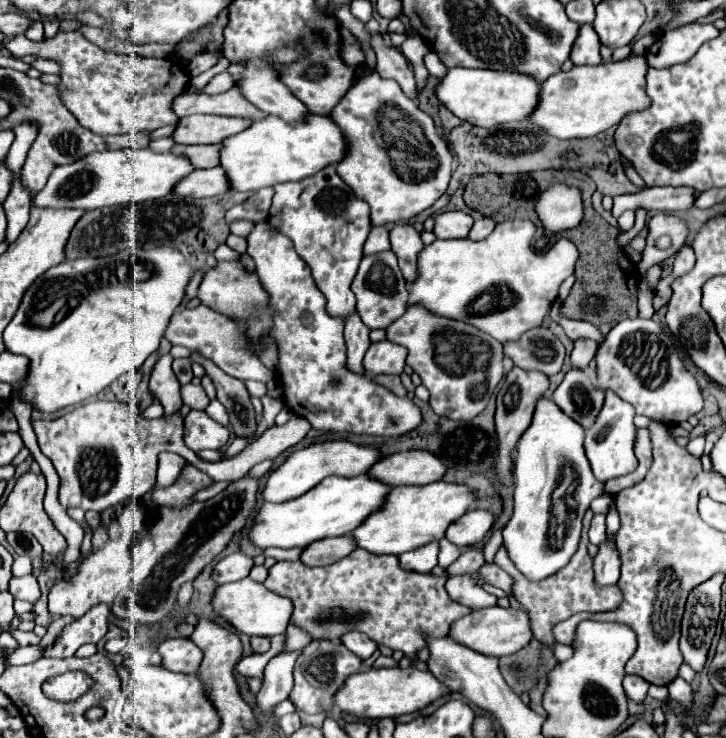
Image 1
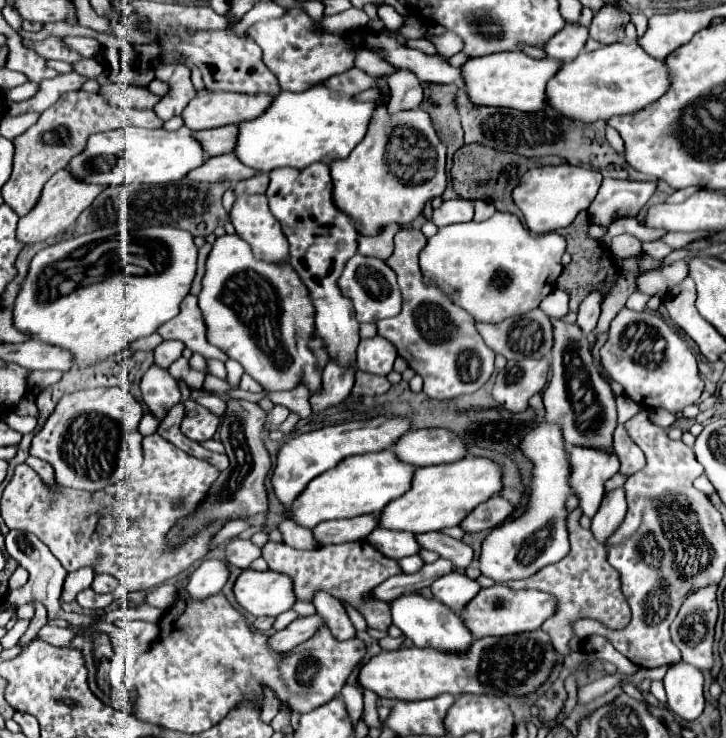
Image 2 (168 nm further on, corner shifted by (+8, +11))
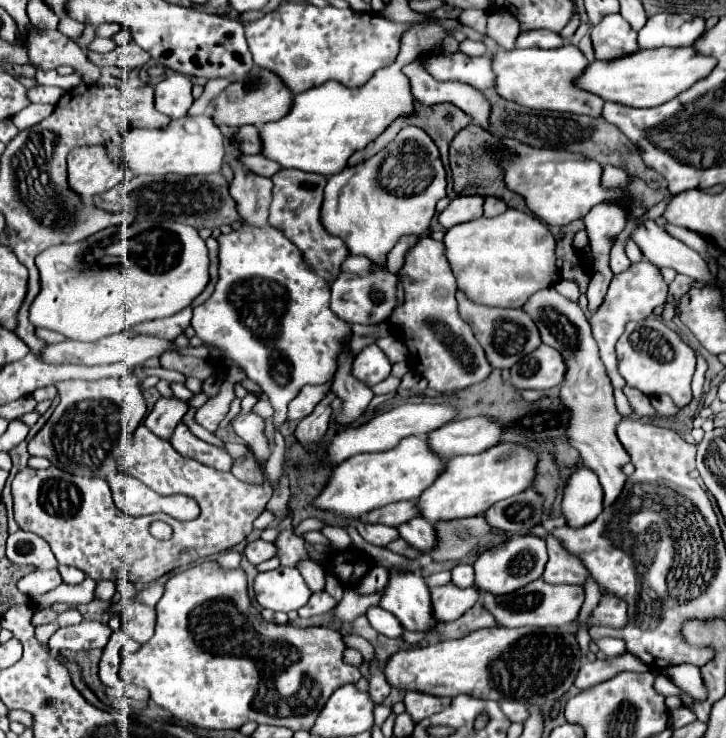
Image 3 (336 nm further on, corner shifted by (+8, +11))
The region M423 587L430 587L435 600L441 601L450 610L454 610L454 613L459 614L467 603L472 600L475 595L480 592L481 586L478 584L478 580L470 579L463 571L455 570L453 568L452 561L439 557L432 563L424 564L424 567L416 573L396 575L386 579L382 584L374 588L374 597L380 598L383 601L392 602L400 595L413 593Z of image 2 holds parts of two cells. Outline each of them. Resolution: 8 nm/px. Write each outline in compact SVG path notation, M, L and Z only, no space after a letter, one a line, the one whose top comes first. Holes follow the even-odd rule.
M439 557L432 563L424 564L424 567L416 573L396 575L386 579L382 584L374 588L374 597L383 601L392 602L400 595L413 593L423 587L431 587L433 581L447 575L452 571L452 561Z
M455 569L433 581L430 587L435 600L457 614L480 592L480 588L478 580L470 579L463 571Z

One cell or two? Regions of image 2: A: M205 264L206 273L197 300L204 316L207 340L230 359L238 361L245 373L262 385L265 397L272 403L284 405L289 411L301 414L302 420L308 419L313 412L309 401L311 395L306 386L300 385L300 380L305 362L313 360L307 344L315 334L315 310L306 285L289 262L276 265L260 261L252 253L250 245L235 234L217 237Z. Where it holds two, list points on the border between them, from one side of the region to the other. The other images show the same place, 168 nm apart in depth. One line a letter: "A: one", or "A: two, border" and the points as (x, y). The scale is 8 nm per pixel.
A: two, border (299, 386), (286, 390), (268, 390), (266, 392)

